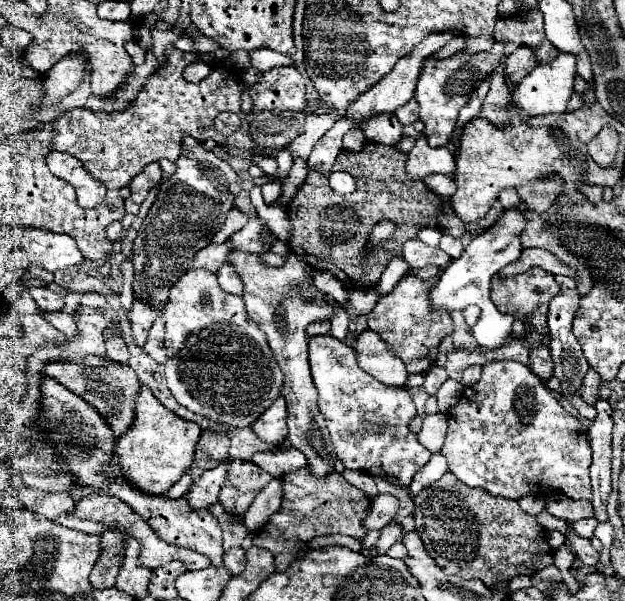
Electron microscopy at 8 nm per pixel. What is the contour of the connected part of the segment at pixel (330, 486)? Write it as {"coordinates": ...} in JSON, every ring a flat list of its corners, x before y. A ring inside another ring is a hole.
{"coordinates":[[300,467,292,473,286,473,282,477,282,485,284,495,278,513,270,517,270,521,260,529,260,533,254,539,254,545,264,547,274,555,278,571,284,571,306,547,306,543,316,535,342,533,358,541,362,541,368,535,368,529,362,521,370,511,370,499,364,491,350,485,342,477,342,473,330,471,326,477,318,479,314,477,310,467]]}

